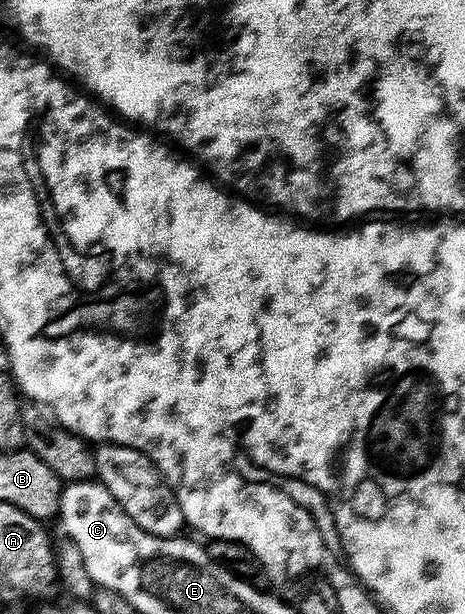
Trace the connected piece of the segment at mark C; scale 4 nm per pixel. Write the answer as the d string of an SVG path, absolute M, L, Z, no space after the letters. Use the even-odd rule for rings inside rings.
M94 478L69 481L61 492L56 518L64 530L63 535L79 549L88 576L97 587L117 589L117 571L138 564L136 554L140 551L139 538L144 531L123 512L101 481Z

